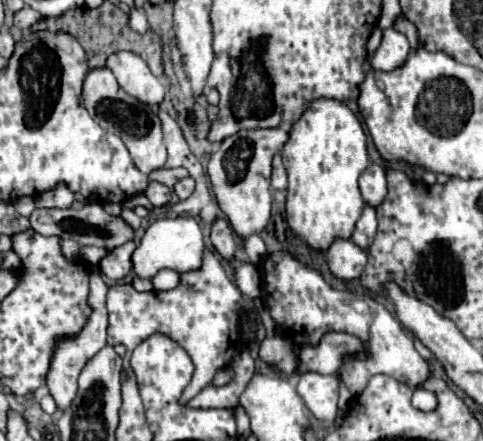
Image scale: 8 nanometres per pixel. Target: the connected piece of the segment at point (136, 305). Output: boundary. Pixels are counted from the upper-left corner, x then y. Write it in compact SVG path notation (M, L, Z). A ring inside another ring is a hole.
M206 250L204 254L204 266L194 272L186 272L180 276L180 284L174 290L166 292L136 292L132 284L116 284L108 292L108 344L124 344L126 352L132 352L144 338L148 338L154 332L162 332L170 336L172 340L180 342L180 346L190 354L196 370L192 376L190 386L184 390L182 404L186 404L194 394L198 394L204 386L212 382L218 370L228 366L234 354L238 352L240 342L240 290L228 276L222 256L214 250Z

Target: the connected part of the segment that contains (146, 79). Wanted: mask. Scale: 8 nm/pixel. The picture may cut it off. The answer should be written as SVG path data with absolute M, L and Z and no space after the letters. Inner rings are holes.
M114 52L108 56L106 68L112 70L120 88L144 104L160 104L164 86L150 72L148 64L136 52Z

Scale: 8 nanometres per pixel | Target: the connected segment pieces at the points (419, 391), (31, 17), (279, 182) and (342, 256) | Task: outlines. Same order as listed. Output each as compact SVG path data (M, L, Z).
M416 388L412 396L412 404L421 411L429 412L437 407L438 401L434 393L423 388Z
M24 6L20 12L16 12L16 16L14 16L14 24L16 24L18 28L26 30L26 28L30 28L32 24L36 24L40 18L42 18L42 16L40 16L38 12L34 12L32 8Z
M276 154L274 156L274 168L272 168L272 188L286 190L286 186L288 186L288 176L286 176L284 166L282 166L280 154Z
M336 238L326 254L330 272L340 280L354 280L362 274L368 264L368 254L364 248L354 244L352 240Z

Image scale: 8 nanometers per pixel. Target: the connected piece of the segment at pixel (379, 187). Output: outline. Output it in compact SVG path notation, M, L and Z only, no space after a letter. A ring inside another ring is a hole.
M370 164L362 172L360 192L370 206L378 206L386 198L386 172L380 164Z

